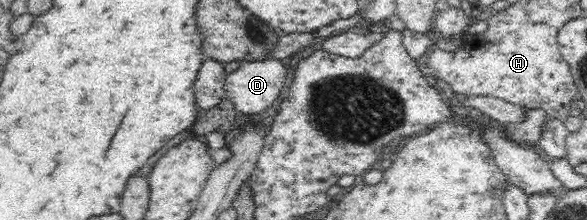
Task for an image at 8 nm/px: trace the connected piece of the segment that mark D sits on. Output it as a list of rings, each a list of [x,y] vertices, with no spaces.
[[[274,59],[243,61],[239,68],[226,75],[223,86],[226,98],[237,113],[241,112],[246,115],[263,113],[280,98],[286,76],[288,76],[286,72],[288,72],[287,62]]]

